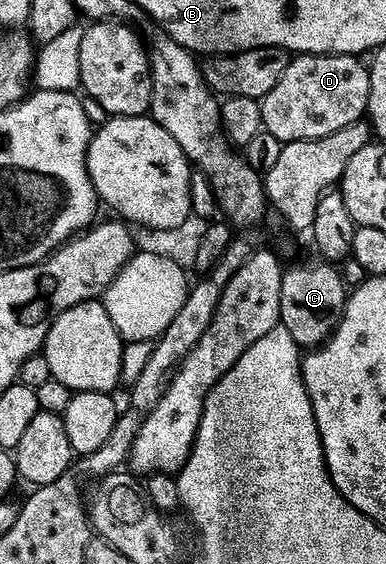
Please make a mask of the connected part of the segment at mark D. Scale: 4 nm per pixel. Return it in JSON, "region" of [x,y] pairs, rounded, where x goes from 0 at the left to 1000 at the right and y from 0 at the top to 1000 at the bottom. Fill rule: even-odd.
{"region":[[[767,96],[710,160],[674,177],[681,232],[728,252],[821,248],[922,220],[953,197],[953,121],[912,96]]]}

